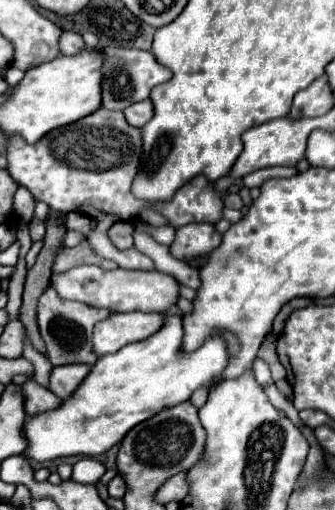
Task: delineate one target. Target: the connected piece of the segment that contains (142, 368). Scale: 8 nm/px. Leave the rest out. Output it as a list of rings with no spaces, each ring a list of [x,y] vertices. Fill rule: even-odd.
[[[165,315],[163,321],[163,327],[151,339],[129,343],[117,353],[99,357],[79,389],[59,409],[27,417],[23,431],[29,447],[23,455],[35,461],[71,455],[97,457],[115,443],[121,443],[137,423],[189,401],[191,393],[199,387],[211,387],[211,381],[223,373],[229,361],[225,339],[209,335],[199,349],[183,353],[183,315]]]

